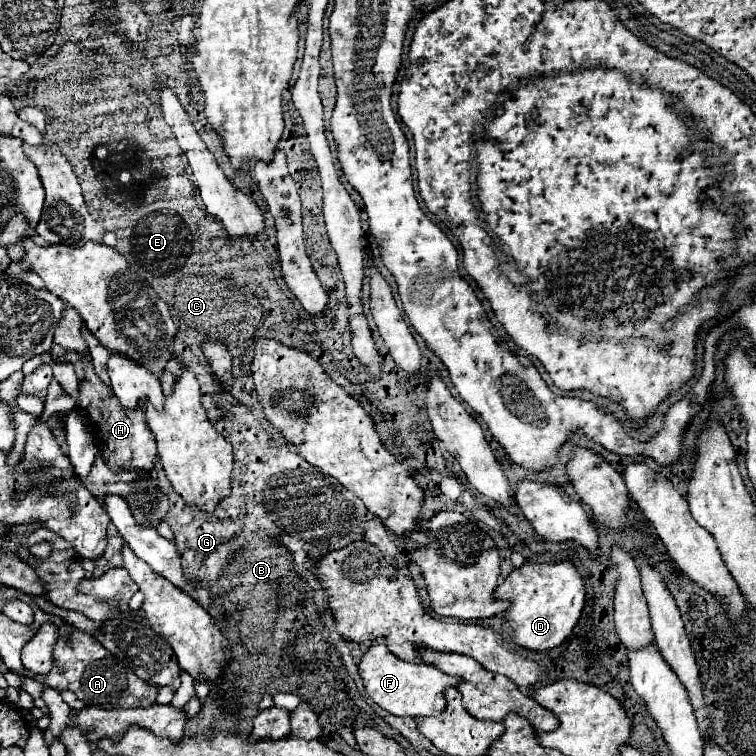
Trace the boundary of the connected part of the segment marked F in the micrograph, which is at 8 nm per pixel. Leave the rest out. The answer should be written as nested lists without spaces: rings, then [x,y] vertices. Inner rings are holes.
[[[377,639],[369,651],[363,655],[359,663],[359,673],[365,683],[367,693],[371,699],[383,707],[385,711],[399,715],[399,717],[431,717],[431,715],[441,715],[445,711],[445,695],[443,689],[447,687],[457,687],[459,679],[441,673],[437,667],[431,667],[427,663],[415,665],[407,663],[399,657],[395,657],[387,649],[385,639]]]

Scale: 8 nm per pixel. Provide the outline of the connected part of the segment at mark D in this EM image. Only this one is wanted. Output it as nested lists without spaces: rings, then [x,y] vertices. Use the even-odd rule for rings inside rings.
[[[563,559],[555,563],[523,563],[519,569],[511,571],[511,575],[495,589],[495,597],[511,601],[509,623],[513,629],[511,633],[513,643],[533,651],[547,651],[561,645],[577,625],[581,611],[585,607],[585,583],[571,559]]]

